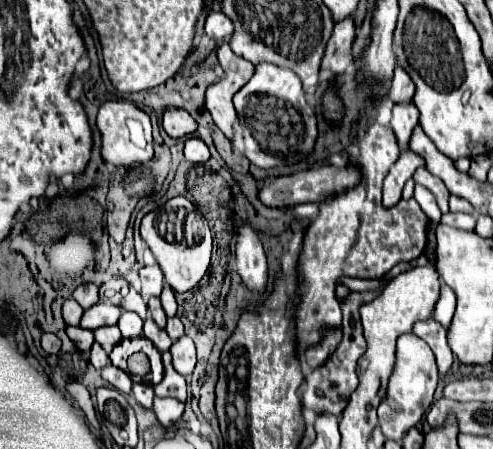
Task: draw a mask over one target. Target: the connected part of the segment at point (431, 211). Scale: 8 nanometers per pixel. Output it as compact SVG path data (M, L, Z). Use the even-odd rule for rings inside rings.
M416 184L416 190L414 190L414 198L418 200L418 204L422 206L422 210L430 216L430 220L434 220L434 222L440 222L440 216L442 216L442 212L440 212L440 208L438 208L438 204L436 204L436 198L434 198L434 194L426 188L426 186L422 186L422 184Z

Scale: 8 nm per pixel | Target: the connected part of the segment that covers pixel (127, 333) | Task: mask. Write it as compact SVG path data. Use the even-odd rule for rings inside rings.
M122 312L118 320L118 328L124 338L136 338L142 336L142 318L136 312Z

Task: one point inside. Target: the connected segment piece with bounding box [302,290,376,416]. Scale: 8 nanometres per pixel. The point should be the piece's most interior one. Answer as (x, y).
(328, 389)

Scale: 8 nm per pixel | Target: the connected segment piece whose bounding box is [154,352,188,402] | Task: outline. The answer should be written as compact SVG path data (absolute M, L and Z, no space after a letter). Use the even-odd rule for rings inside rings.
M162 352L162 358L164 358L164 360L162 360L162 362L164 362L164 380L154 386L156 396L172 396L172 398L178 398L180 402L186 402L188 386L186 386L184 376L180 376L180 374L172 368L170 354L168 354L168 352Z

